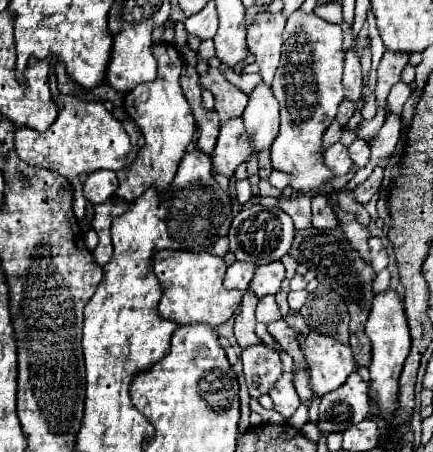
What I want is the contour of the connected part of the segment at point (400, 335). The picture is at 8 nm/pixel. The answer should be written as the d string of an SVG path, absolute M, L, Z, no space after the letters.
M386 290L376 294L372 302L372 310L366 322L366 336L372 340L372 364L370 364L370 390L368 396L374 398L376 406L380 408L380 418L388 420L390 414L398 408L398 378L404 366L404 360L410 352L410 330L402 306L402 296L396 290Z

